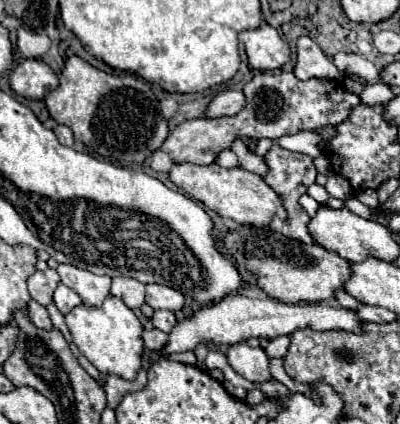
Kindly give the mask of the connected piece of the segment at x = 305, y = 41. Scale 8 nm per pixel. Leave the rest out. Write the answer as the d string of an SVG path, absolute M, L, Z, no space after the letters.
M299 36L297 40L297 64L293 74L299 80L309 80L309 78L343 80L343 74L335 68L335 64L321 52L321 48L309 36Z

